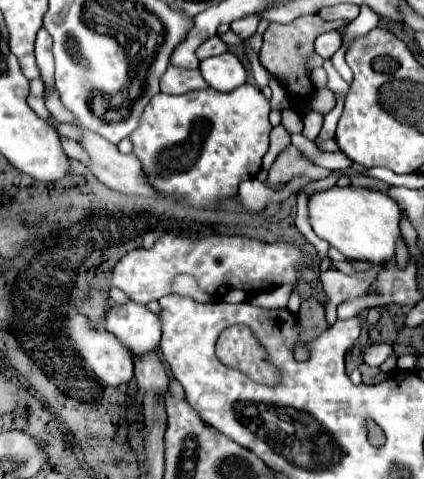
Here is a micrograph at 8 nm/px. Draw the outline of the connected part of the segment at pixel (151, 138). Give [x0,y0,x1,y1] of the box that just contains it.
[130,84,272,208]

